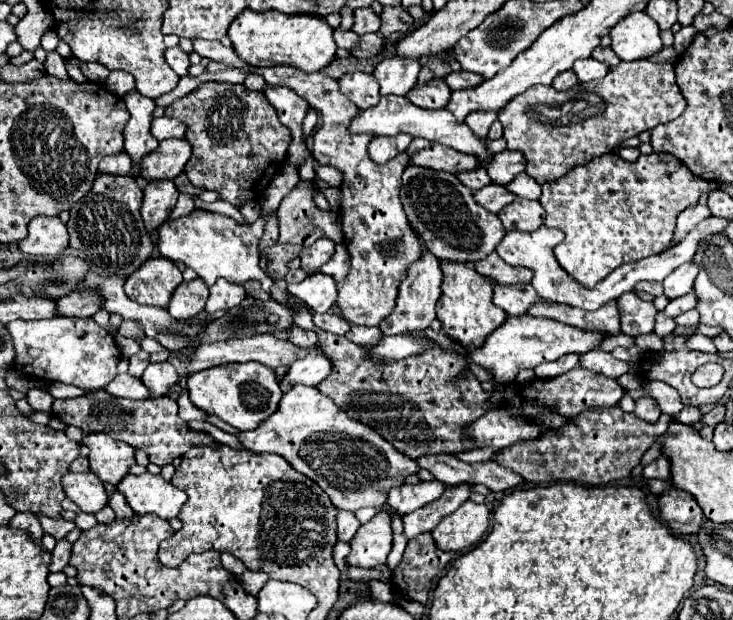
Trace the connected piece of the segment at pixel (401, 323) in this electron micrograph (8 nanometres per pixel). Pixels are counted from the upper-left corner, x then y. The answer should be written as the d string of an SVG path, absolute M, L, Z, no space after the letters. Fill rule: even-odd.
M425 246L421 250L421 258L407 268L407 278L399 286L399 298L393 314L381 322L381 332L391 334L405 334L413 330L427 330L429 324L435 320L435 306L441 298L441 280L443 272L439 266L439 258L433 256Z

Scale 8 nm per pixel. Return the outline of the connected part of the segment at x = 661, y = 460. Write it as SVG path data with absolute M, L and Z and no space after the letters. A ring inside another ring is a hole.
M663 454L663 456L659 456L657 460L653 460L651 464L647 464L645 470L643 470L643 476L645 476L645 478L661 478L661 480L669 480L669 476L671 476L669 458Z

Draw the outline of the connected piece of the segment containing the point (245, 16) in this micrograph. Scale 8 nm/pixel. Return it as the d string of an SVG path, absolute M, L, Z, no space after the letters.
M243 10L229 26L235 52L251 66L293 66L303 72L319 72L335 58L333 28L325 18L311 14L283 14L277 10Z

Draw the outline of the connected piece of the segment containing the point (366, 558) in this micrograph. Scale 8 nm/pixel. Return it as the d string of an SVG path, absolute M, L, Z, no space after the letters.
M377 512L357 530L355 540L351 540L351 554L347 556L347 564L359 568L377 568L385 564L391 546L391 514Z

